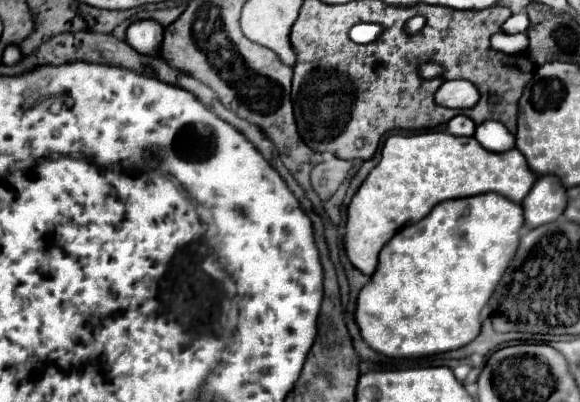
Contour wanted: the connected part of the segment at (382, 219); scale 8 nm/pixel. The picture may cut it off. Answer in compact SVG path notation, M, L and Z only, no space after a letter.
M448 132L393 134L382 148L380 164L370 172L348 206L346 254L360 272L372 276L378 266L378 254L392 234L406 224L422 220L438 202L486 192L498 192L514 202L522 202L536 178L518 148L496 154L484 150L472 136L460 138Z

